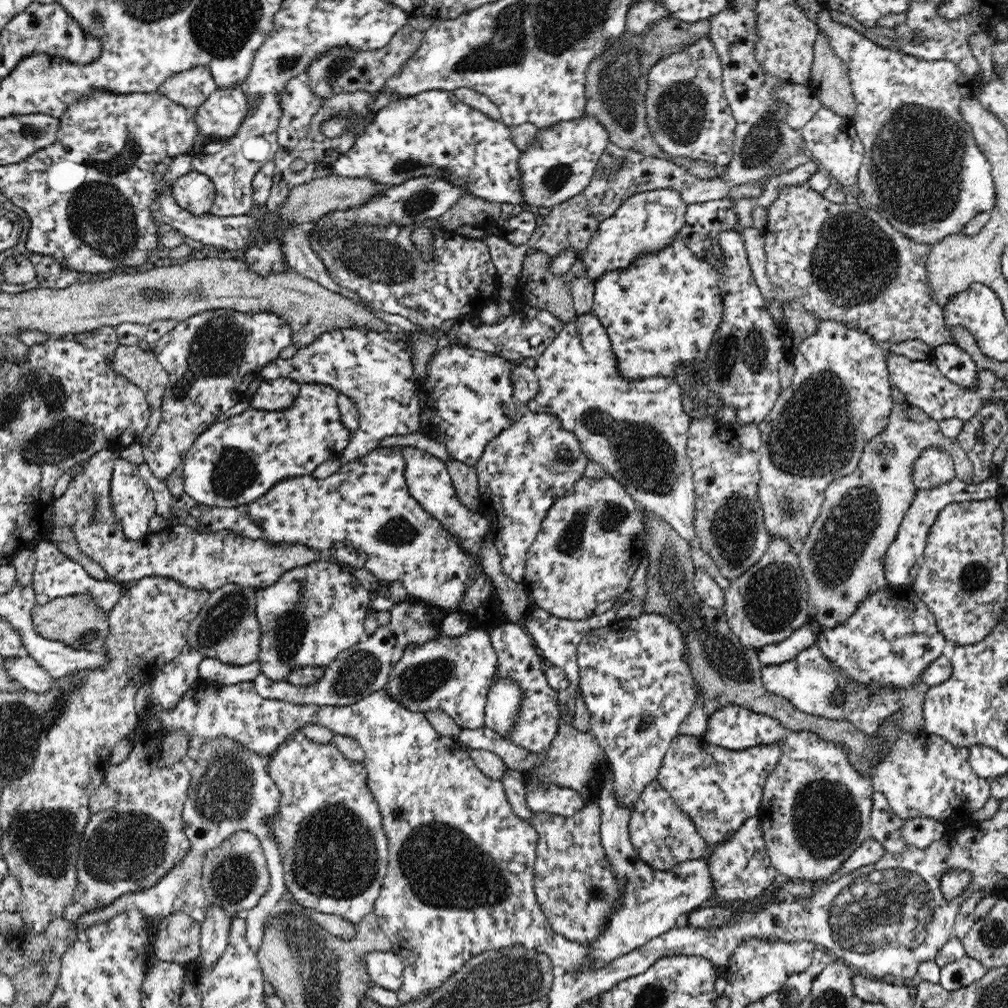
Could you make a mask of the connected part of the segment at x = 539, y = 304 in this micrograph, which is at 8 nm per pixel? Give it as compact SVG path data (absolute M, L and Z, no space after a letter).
M535 250L533 254L525 254L523 257L520 276L513 286L514 300L523 306L546 310L564 324L577 316L571 293L572 281L586 274L586 265L580 258L574 264L570 264L568 270L562 274L555 274L551 271L551 257L542 251Z

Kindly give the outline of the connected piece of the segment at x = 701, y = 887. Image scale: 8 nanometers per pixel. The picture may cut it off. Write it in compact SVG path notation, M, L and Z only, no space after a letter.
M611 767L603 775L603 782L596 800L601 812L601 843L603 844L613 871L624 883L622 906L611 914L602 936L589 944L591 948L591 970L606 966L614 958L644 946L646 942L668 933L684 916L699 908L705 900L717 898L712 880L708 856L702 859L677 864L671 871L657 871L648 866L634 851L628 836L629 818L633 806L625 806L616 799Z

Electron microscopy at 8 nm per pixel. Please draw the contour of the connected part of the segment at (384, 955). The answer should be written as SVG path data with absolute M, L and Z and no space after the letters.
M393 950L364 955L365 968L378 987L398 992L403 985L404 965Z

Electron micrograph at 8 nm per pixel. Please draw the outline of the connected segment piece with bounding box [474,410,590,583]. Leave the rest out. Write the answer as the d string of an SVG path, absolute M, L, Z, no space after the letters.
M524 411L513 421L510 427L504 429L498 436L495 436L492 439L488 446L484 449L484 454L482 458L480 458L480 462L475 464L476 472L478 473L478 486L479 486L479 510L484 518L488 521L489 530L493 533L494 542L498 552L501 556L501 565L503 566L503 571L514 581L517 583L522 582L523 576L525 575L526 568L526 552L530 546L532 546L532 542L536 538L538 532L540 532L542 521L545 519L545 516L548 514L552 505L558 500L561 496L564 496L566 492L571 491L572 487L584 477L585 472L587 471L588 463L590 459L588 459L588 455L586 452L582 450L581 442L576 438L574 432L570 432L568 429L562 426L560 419L557 416L552 414L538 412L532 413L529 411Z

